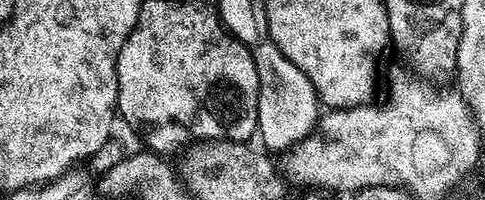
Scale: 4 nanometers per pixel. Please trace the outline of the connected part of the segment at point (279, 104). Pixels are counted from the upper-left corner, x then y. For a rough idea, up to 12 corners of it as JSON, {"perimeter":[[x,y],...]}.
{"perimeter":[[253,49],[261,145],[287,151],[320,117],[313,83],[281,51]]}

